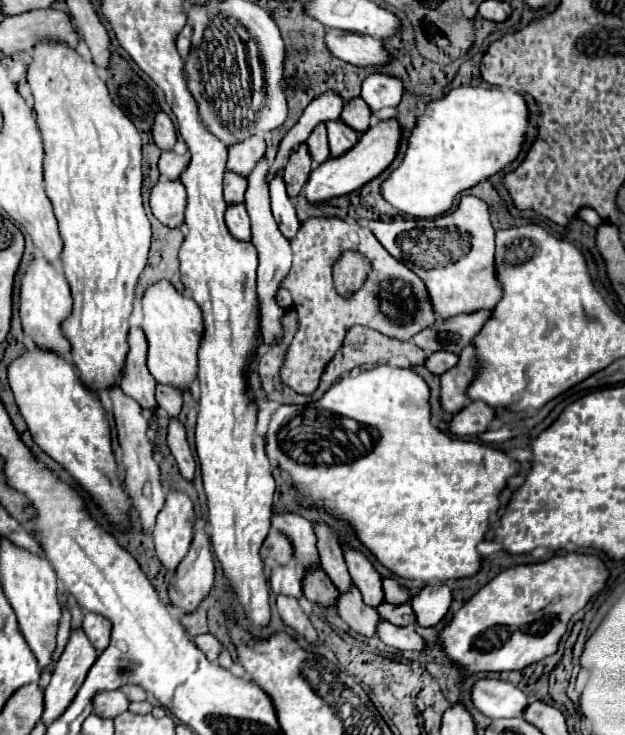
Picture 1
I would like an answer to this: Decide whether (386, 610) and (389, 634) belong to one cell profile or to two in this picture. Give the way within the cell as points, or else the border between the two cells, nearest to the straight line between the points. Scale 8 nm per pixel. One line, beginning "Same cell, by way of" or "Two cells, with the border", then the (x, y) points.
Two cells, with the border (382, 620), (387, 620), (389, 623), (392, 623), (397, 627), (414, 626)

